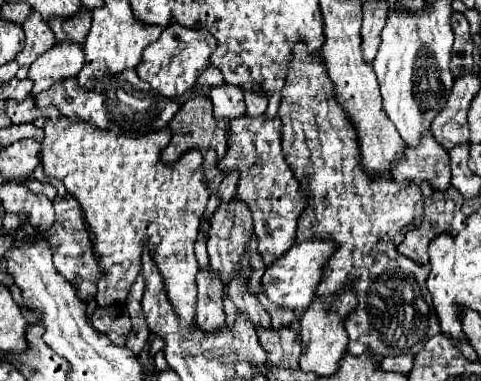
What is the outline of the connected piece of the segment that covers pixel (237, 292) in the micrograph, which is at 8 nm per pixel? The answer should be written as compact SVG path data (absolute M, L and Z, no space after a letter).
M229 282L229 290L225 290L225 294L223 294L223 304L225 304L225 316L227 316L229 328L233 326L235 318L241 310L249 314L251 322L255 322L263 328L271 328L269 314L265 312L265 308L257 300L257 296L249 292L247 282Z

